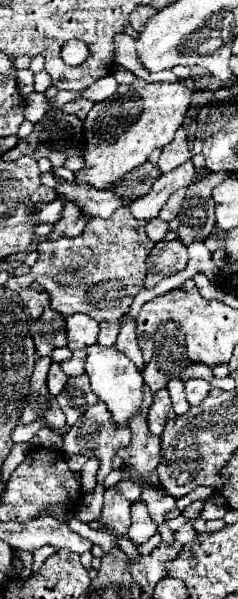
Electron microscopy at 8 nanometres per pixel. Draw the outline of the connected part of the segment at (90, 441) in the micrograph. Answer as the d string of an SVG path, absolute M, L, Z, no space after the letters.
M104 402L94 404L66 434L64 434L64 452L66 454L82 454L88 458L98 458L100 460L100 470L96 475L97 484L94 489L93 498L89 506L79 507L75 511L75 516L84 523L89 524L96 521L101 513L104 501L104 478L112 472L112 460L116 456L116 452L124 446L130 444L130 430L128 428L118 428L108 412L108 408L104 408Z

